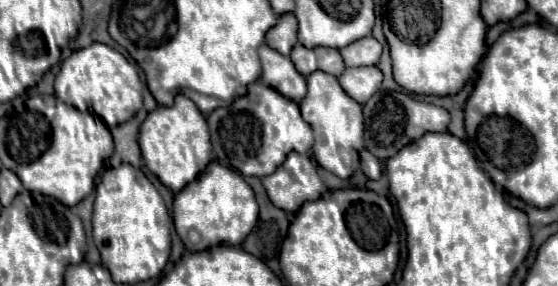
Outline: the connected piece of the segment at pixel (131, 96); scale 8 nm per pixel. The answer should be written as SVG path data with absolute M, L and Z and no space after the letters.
M91 43L85 49L73 51L61 65L63 65L63 73L59 69L59 75L55 77L55 95L57 95L57 99L61 99L67 105L73 105L75 109L79 109L83 113L89 113L89 115L99 117L107 127L115 127L115 125L121 125L121 123L131 121L135 117L135 113L143 107L143 95L141 95L143 83L139 79L137 67L133 63L129 63L113 47L103 45L103 43Z

